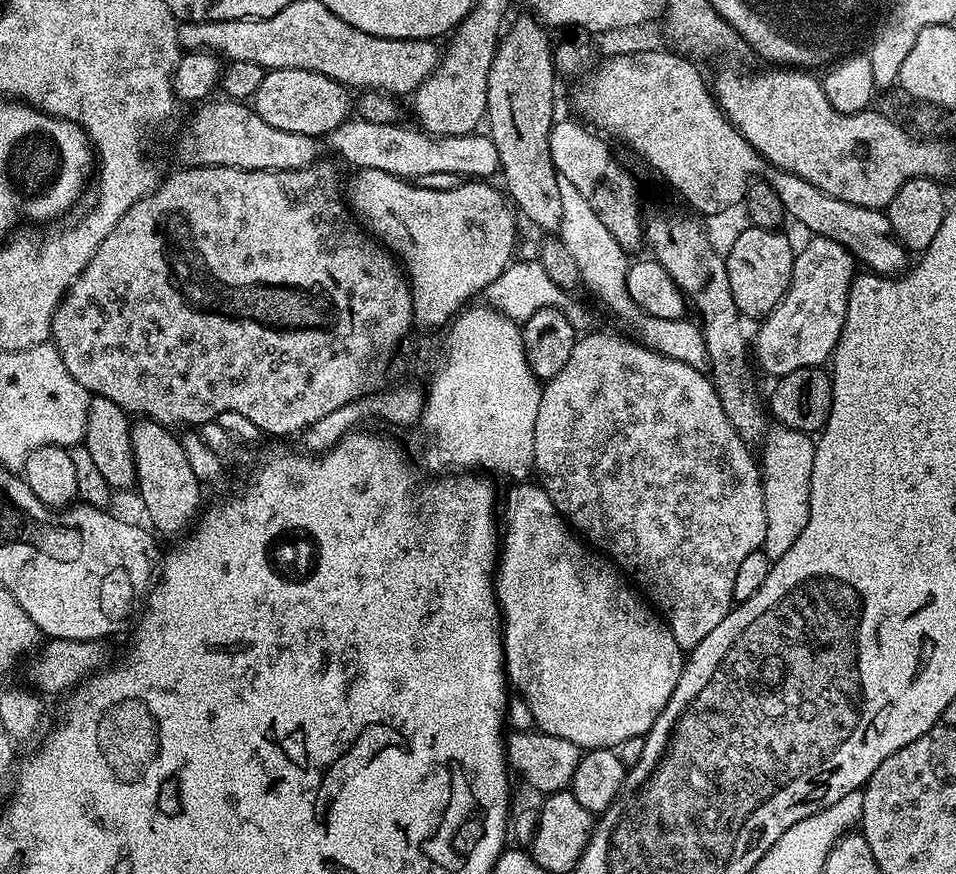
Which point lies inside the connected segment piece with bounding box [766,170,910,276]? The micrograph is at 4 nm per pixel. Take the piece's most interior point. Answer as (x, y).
(866, 232)

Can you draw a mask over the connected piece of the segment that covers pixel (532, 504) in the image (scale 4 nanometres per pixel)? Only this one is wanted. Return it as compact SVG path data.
M516 482L511 485L508 497L502 500L502 539L498 544L498 563L494 573L496 603L502 613L502 639L504 642L504 667L507 679L517 688L519 699L530 706L530 714L534 714L536 728L546 734L554 734L558 738L566 738L566 742L574 742L581 750L593 748L619 748L626 738L647 736L654 726L658 714L670 702L674 694L674 686L678 686L678 678L684 669L685 649L674 642L674 634L667 623L645 601L641 593L626 579L623 572L612 563L609 557L593 550L583 539L578 538L563 514L550 502L548 492L536 482Z

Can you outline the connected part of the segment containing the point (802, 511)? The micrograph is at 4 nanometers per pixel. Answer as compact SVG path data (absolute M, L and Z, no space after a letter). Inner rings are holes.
M776 426L767 433L762 443L764 453L759 453L758 463L762 477L762 495L764 498L764 546L762 551L773 561L782 558L794 541L802 534L806 518L810 518L810 470L814 470L813 437L806 432L794 432L791 428Z

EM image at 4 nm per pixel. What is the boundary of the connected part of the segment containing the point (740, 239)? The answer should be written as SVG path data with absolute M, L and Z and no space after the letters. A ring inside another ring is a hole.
M747 226L732 240L726 251L725 266L729 272L730 293L734 298L741 317L769 316L780 299L786 294L792 277L792 267L796 261L796 252L792 244L783 236L783 231L770 228Z

